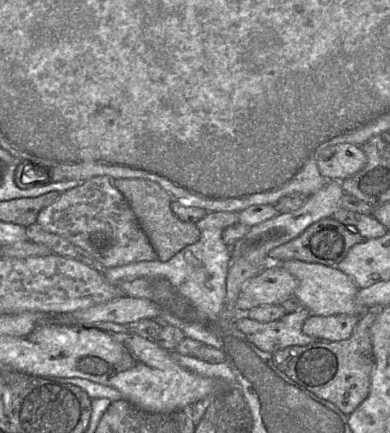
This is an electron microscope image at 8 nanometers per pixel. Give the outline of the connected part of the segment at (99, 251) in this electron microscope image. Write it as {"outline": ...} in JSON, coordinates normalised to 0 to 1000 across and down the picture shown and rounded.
{"outline":[[[272,406],[233,411],[154,446],[141,467],[100,490],[92,517],[226,582],[262,621],[403,600],[403,584],[333,473]]]}

